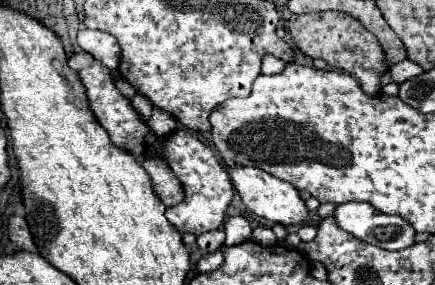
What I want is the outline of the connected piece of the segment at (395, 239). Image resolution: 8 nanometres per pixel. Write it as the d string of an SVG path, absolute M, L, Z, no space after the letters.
M344 203L334 209L334 221L360 241L388 251L400 251L414 243L416 231L398 215L384 215L366 203Z

